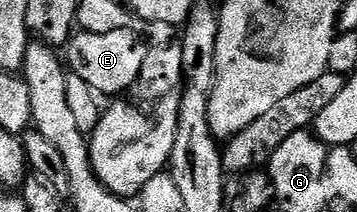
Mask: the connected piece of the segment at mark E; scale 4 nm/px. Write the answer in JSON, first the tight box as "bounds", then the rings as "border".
{"bounds":[64,26,148,96],"border":[[[116,26],[108,34],[92,34],[78,30],[64,46],[64,60],[69,71],[84,78],[84,82],[88,82],[95,94],[102,95],[103,92],[106,96],[114,96],[117,92],[126,92],[137,85],[140,66],[144,66],[147,51],[148,44],[136,33],[129,32],[122,26]]]}

